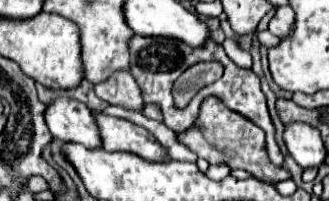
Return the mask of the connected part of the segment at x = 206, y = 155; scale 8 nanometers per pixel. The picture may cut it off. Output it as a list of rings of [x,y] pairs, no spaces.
[[[209,97],[209,99],[203,101],[197,125],[193,129],[189,129],[187,133],[179,133],[177,137],[193,153],[197,153],[199,157],[209,161],[209,165],[223,163],[223,165],[231,165],[231,169],[245,169],[245,171],[253,173],[257,179],[261,179],[265,183],[279,183],[279,181],[291,179],[289,171],[285,171],[283,167],[273,165],[267,159],[265,133],[257,125],[253,125],[249,119],[245,119],[243,115],[227,109],[215,97]]]

